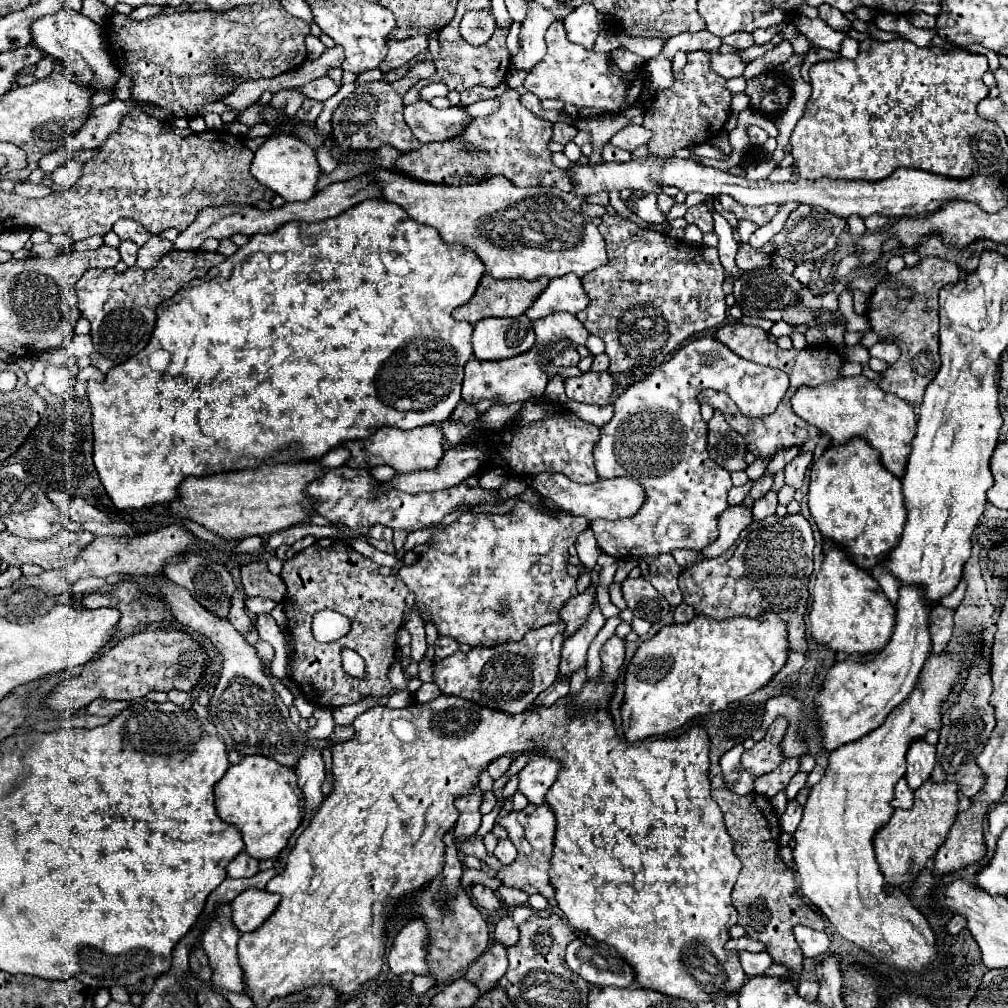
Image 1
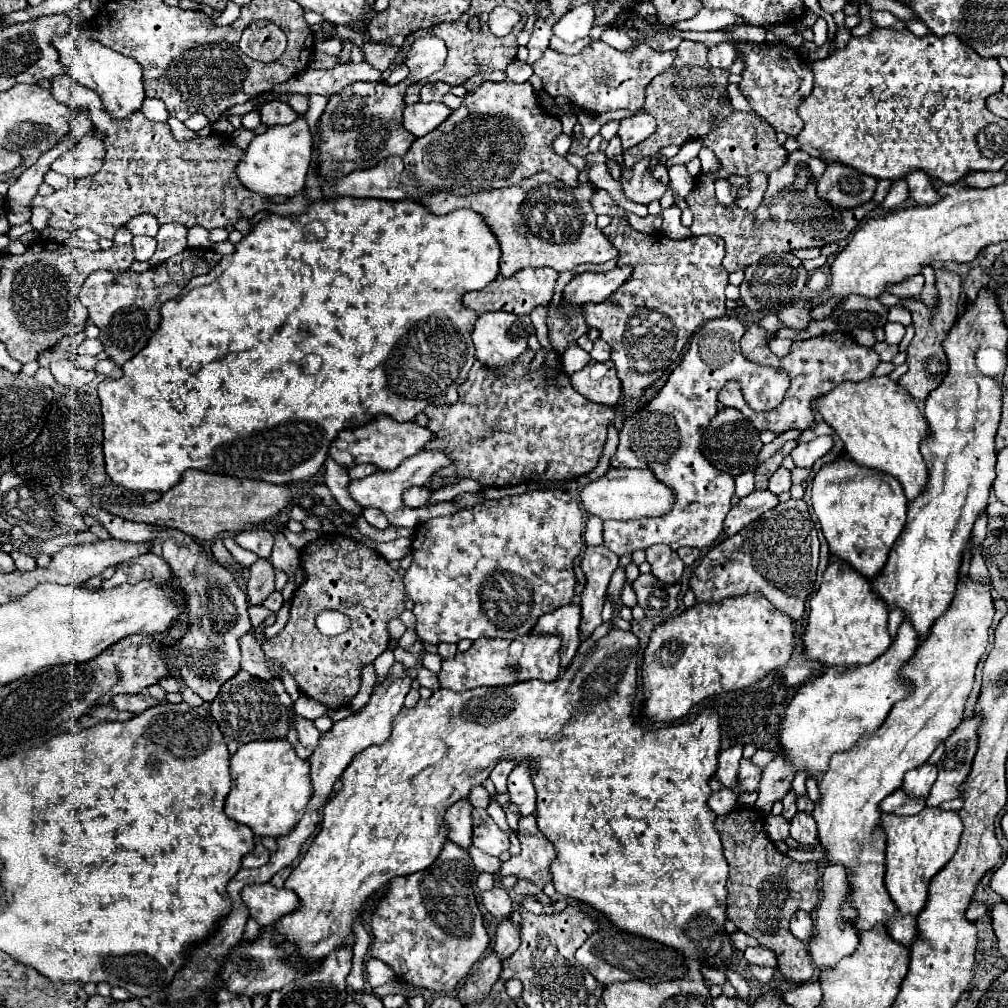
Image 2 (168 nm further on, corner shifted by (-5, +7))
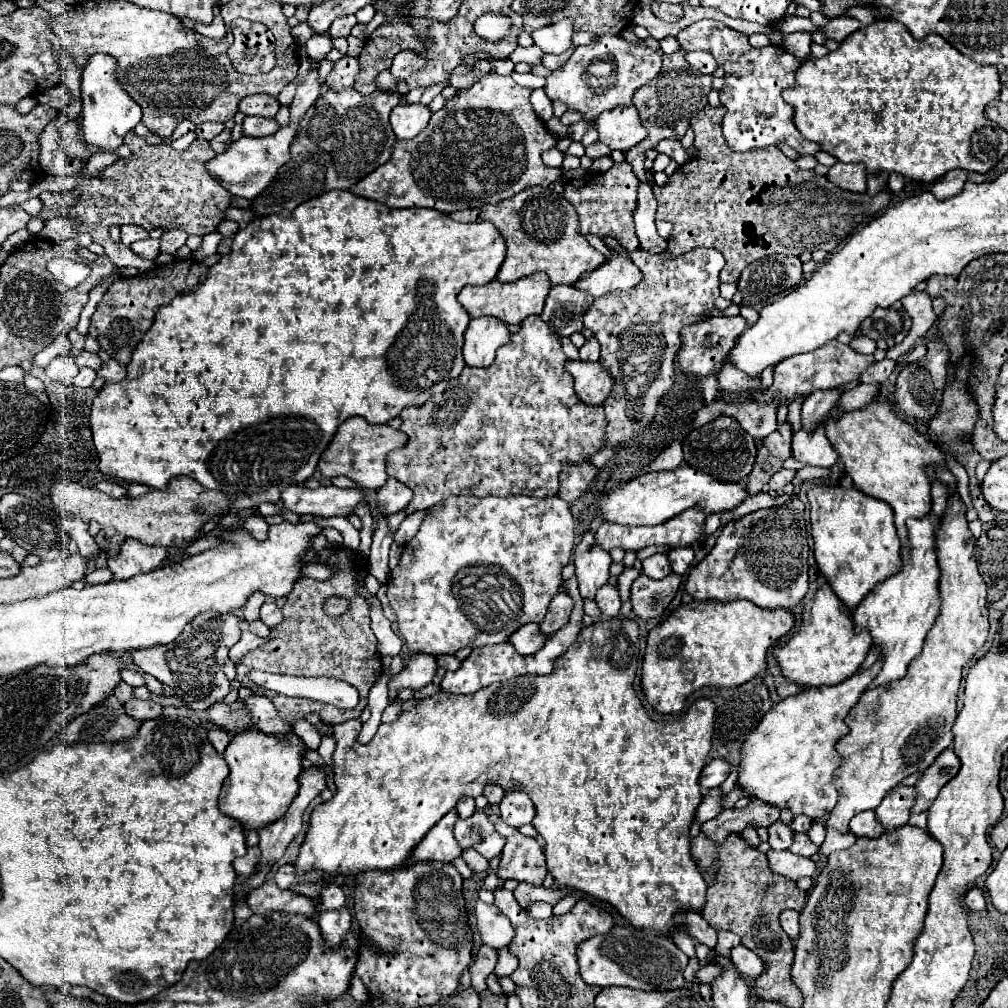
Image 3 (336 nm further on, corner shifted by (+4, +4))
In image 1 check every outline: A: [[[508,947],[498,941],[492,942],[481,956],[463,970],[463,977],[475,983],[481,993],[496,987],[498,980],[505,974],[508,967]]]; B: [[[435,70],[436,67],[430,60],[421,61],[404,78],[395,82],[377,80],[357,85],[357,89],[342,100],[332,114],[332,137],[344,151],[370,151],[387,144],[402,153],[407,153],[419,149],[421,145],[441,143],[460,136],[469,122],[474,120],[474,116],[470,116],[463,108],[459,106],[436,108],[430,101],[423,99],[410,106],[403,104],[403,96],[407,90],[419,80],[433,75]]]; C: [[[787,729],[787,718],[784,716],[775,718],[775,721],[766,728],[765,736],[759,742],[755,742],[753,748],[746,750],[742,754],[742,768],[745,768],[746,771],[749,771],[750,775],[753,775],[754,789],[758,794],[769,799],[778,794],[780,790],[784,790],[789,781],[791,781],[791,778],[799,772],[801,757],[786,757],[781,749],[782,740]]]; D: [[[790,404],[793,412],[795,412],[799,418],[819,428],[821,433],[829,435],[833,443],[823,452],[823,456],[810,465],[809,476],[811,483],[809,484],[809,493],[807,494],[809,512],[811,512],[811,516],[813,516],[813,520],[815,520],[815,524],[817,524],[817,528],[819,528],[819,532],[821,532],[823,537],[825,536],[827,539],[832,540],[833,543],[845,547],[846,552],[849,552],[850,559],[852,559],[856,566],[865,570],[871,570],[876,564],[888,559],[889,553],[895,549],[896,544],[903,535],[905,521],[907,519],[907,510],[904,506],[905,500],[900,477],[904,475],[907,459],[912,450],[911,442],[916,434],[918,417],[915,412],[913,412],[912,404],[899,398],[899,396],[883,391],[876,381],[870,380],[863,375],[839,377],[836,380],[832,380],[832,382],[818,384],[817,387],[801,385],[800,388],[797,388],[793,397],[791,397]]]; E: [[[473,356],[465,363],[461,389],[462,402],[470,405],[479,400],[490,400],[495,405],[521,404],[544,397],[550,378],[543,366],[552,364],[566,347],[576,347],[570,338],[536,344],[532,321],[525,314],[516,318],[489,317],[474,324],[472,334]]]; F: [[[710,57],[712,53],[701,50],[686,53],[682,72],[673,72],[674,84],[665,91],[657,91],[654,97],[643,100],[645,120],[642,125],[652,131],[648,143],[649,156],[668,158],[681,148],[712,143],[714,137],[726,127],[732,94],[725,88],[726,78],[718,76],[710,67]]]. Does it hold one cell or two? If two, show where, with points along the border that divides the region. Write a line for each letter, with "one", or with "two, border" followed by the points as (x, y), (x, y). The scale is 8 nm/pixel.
A: one
B: two, border (404, 106), (404, 122), (422, 144)
C: two, border (786, 757), (770, 771), (754, 777)
D: two, border (832, 445), (843, 443), (853, 436), (859, 435), (879, 453), (882, 463), (899, 477)
E: two, border (535, 343), (527, 351), (513, 355), (510, 358), (478, 359), (473, 357)
F: one

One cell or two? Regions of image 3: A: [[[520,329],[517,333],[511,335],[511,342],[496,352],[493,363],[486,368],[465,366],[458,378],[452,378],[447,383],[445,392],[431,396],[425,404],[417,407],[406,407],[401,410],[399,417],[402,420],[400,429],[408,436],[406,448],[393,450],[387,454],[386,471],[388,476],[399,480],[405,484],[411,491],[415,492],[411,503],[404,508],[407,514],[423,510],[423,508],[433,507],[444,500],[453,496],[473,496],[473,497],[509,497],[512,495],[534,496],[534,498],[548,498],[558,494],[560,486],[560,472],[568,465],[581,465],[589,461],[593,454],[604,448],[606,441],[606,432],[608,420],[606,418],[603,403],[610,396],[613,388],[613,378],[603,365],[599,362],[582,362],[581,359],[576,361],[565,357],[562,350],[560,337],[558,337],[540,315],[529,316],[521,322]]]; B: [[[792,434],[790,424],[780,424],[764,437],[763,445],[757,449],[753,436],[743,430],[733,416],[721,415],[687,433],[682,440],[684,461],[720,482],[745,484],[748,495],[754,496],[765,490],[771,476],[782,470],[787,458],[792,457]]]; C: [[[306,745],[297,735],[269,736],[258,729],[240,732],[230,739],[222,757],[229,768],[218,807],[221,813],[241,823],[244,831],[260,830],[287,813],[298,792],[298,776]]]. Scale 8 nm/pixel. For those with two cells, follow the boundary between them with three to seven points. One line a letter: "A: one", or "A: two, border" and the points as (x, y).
A: two, border (568, 359), (564, 367), (573, 379), (576, 395), (587, 404), (601, 405)
B: two, border (758, 449), (752, 466), (745, 483)
C: one

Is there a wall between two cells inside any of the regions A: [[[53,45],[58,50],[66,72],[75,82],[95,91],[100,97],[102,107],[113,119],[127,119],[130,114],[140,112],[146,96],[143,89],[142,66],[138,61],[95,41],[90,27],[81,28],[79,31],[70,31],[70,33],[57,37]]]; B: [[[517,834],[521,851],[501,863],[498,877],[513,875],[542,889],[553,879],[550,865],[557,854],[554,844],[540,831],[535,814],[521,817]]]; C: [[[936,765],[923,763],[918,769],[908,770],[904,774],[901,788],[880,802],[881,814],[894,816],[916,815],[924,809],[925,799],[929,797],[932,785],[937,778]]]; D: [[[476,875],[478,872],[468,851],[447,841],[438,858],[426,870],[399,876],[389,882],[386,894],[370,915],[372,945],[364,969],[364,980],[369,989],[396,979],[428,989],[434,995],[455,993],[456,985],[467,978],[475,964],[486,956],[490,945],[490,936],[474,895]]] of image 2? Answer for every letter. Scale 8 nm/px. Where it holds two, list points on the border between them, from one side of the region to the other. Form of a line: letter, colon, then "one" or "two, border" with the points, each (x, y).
A: one
B: one
C: two, border (900, 788), (914, 799), (924, 800)
D: two, border (368, 958), (373, 957), (381, 960), (394, 973), (395, 978)

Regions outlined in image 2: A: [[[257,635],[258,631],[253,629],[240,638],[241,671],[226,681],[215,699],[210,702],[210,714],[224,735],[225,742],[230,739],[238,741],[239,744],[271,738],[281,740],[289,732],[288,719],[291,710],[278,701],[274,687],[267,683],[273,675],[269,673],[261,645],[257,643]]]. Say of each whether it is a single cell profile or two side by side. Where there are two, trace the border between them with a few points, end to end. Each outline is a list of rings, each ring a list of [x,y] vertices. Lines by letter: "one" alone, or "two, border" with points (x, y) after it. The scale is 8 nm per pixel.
A: two, border (241, 670), (243, 669), (253, 676), (266, 681)

